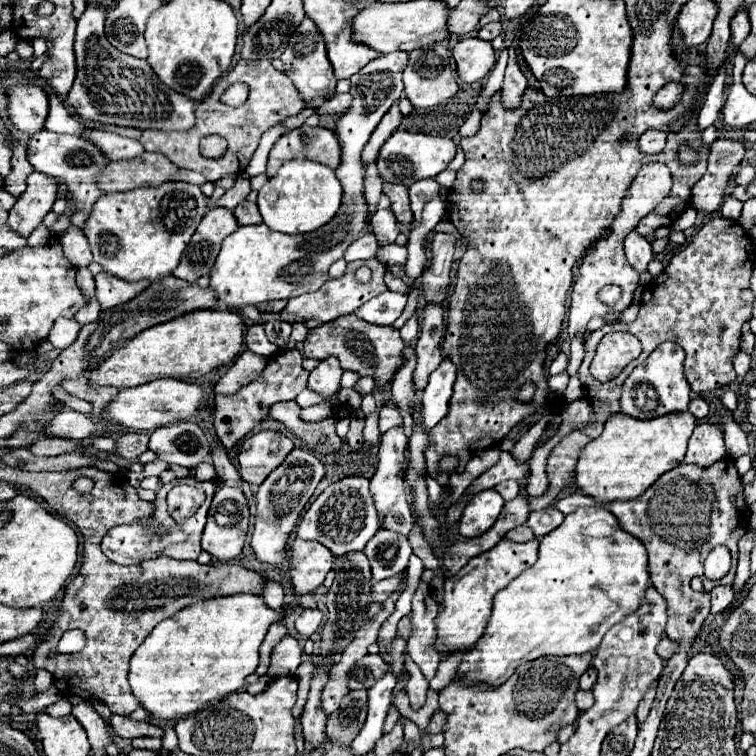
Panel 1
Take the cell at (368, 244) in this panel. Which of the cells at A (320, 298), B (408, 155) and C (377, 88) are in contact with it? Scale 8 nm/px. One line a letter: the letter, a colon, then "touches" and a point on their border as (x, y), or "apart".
A: touches (359, 259)
B: apart
C: touches (350, 244)

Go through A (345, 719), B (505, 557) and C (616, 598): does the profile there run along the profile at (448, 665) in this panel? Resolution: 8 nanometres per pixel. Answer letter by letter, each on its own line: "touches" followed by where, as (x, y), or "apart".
A: apart
B: touches (452, 653)
C: touches (458, 665)

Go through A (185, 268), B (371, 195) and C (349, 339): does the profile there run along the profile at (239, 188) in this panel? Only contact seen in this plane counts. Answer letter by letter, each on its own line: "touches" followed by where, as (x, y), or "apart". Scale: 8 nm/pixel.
A: touches (220, 206)
B: apart
C: apart

